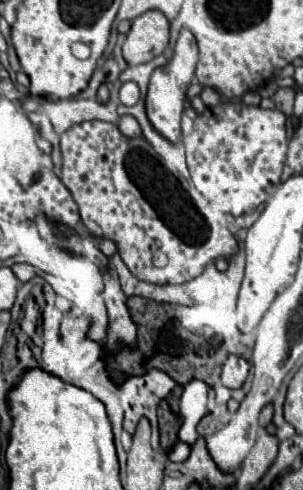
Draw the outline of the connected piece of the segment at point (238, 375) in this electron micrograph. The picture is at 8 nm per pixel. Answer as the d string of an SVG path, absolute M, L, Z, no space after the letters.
M229 355L223 365L221 383L229 389L239 389L247 379L247 373L249 373L249 363L241 355Z

